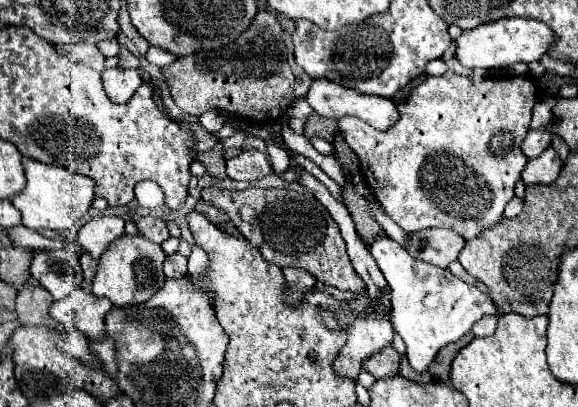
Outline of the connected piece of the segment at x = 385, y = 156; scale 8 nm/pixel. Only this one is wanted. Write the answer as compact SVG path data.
M447 71L441 77L427 77L425 83L411 91L407 101L399 103L401 117L393 129L377 131L357 117L341 119L339 127L345 135L345 141L359 157L365 183L385 213L405 233L415 233L431 227L451 227L457 235L469 241L479 237L481 231L497 225L503 219L505 205L515 195L515 183L521 179L521 171L527 165L519 143L529 131L531 109L537 97L539 93L533 81L525 75L473 83L463 75Z

